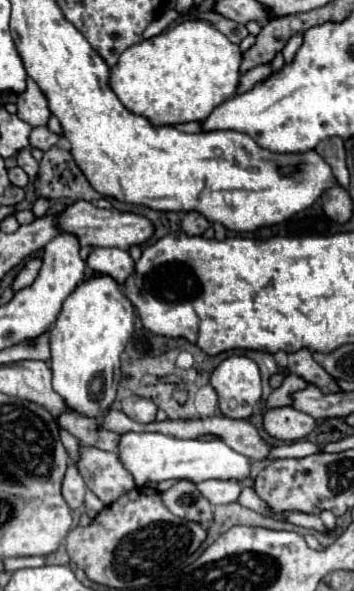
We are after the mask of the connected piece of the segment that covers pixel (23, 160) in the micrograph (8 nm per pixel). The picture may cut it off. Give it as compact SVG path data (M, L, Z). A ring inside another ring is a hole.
M22 148L22 150L18 150L16 160L18 160L18 166L20 166L24 172L28 172L30 178L34 178L34 176L38 174L38 162L32 158L30 148Z

